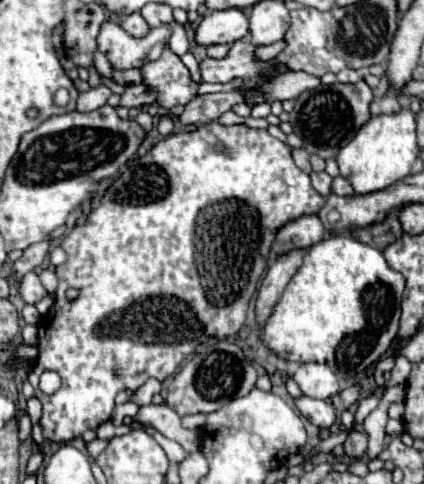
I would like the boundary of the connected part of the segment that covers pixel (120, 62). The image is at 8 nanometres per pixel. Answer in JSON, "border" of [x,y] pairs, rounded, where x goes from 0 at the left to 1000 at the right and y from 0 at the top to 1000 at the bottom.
{"border":[[[252,43],[238,52],[229,93],[267,138],[309,143],[370,122],[399,85],[399,72],[399,52],[384,52],[375,60],[356,60],[342,76],[304,76],[285,52]]]}

